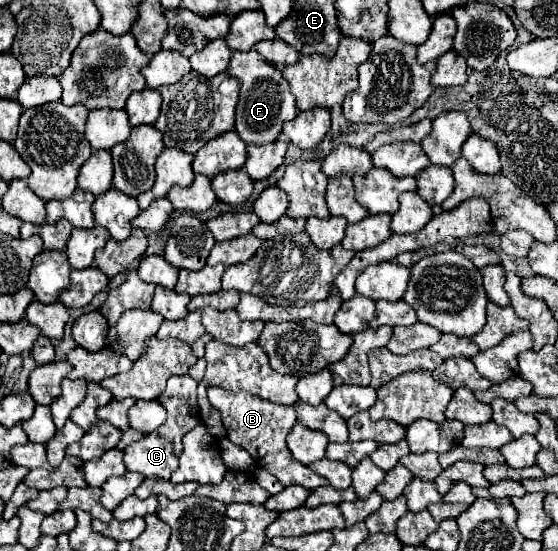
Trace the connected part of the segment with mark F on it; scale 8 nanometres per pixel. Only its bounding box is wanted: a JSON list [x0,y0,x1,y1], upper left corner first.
[229,49,297,145]

